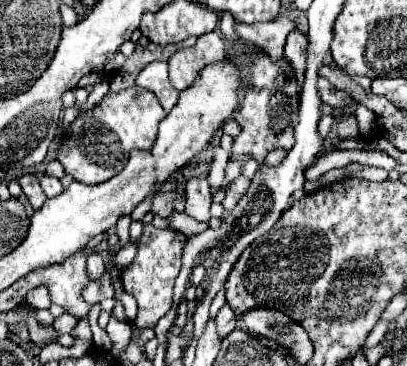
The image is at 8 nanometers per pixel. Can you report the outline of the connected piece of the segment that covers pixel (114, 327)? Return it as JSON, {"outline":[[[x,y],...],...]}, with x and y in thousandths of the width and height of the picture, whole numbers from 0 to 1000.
{"outline":[[[273,855],[260,907],[278,934],[280,956],[305,954],[324,918],[324,891],[319,883],[292,877],[278,855]]]}

